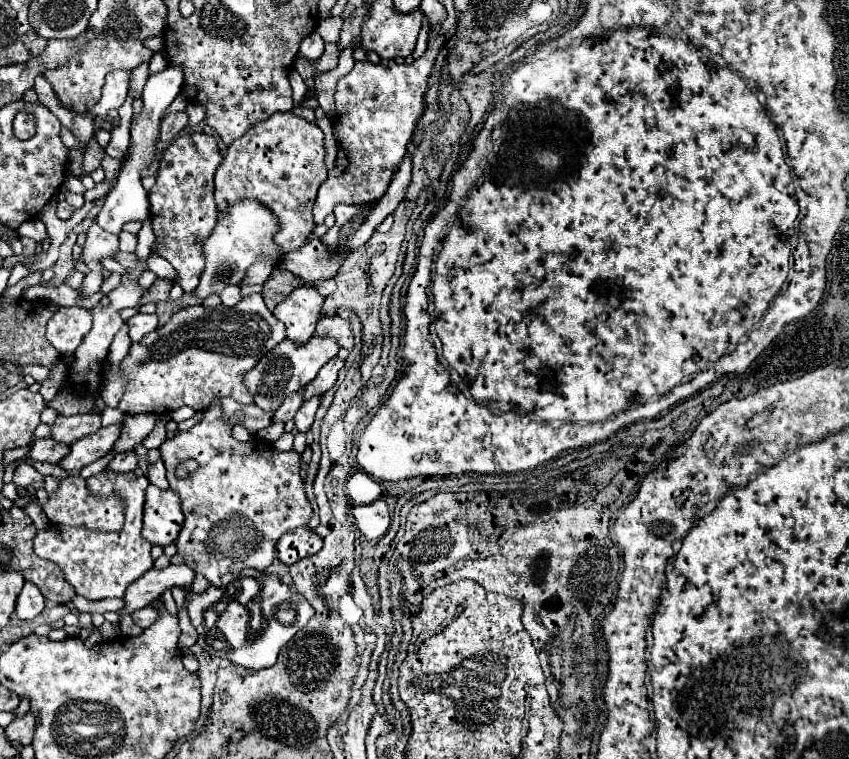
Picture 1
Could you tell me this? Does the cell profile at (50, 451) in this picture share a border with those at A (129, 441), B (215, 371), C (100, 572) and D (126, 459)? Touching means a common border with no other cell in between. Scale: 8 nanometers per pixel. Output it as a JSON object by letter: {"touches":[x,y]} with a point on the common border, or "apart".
{"A":"apart","B":"apart","C":"apart","D":"apart"}

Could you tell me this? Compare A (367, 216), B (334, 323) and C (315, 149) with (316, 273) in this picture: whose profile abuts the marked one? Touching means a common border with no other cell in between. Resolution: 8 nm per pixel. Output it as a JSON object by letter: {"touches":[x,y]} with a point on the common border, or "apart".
{"A":{"touches":[325,247]},"B":"apart","C":{"touches":[298,247]}}

